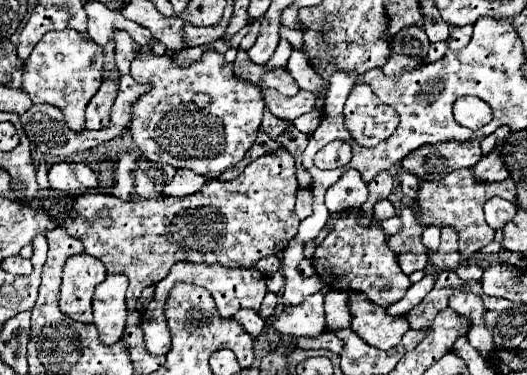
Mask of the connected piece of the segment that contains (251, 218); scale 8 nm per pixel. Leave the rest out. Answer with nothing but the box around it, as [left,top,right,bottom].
[28,151,300,309]

